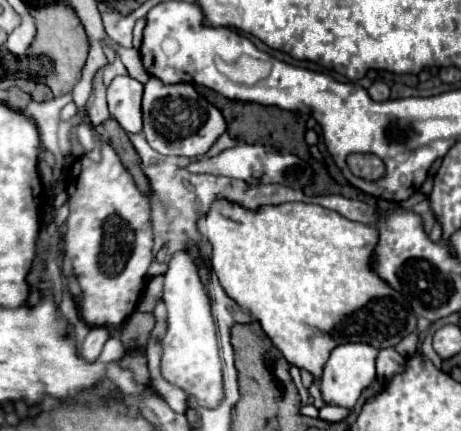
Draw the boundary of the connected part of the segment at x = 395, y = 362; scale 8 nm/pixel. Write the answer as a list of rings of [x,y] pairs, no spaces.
[[[381,349],[377,355],[377,377],[379,381],[389,381],[395,373],[403,371],[405,357],[401,357],[395,349]]]

